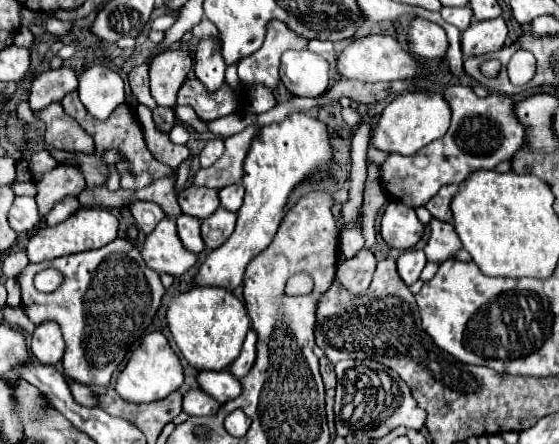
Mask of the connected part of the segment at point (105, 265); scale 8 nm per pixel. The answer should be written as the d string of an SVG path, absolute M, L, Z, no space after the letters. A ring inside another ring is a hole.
M114 239L96 251L30 263L20 273L18 283L22 287L26 315L36 325L56 321L62 329L66 341L62 357L64 377L92 389L110 383L114 369L136 341L142 339L164 295L158 273L146 267L140 251L128 239ZM44 269L56 269L62 273L62 283L52 293L40 293L34 287L34 275Z

